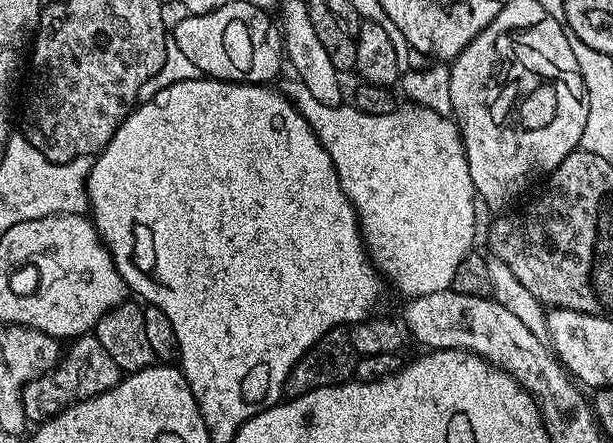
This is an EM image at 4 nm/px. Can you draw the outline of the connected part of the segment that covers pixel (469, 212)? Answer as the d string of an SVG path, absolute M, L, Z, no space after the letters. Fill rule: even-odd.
M287 78L287 82L280 86L281 93L297 108L300 116L308 120L312 132L316 132L320 144L328 152L342 191L350 197L358 214L362 240L366 243L366 252L375 270L389 285L391 282L400 293L406 294L407 299L451 289L460 260L464 260L473 247L470 245L474 242L476 203L459 127L447 115L415 104L405 104L387 114L365 114L362 110L353 110L349 104L320 104L320 100L316 100L316 96L312 96L312 92L308 92L308 88L304 88L297 78Z

